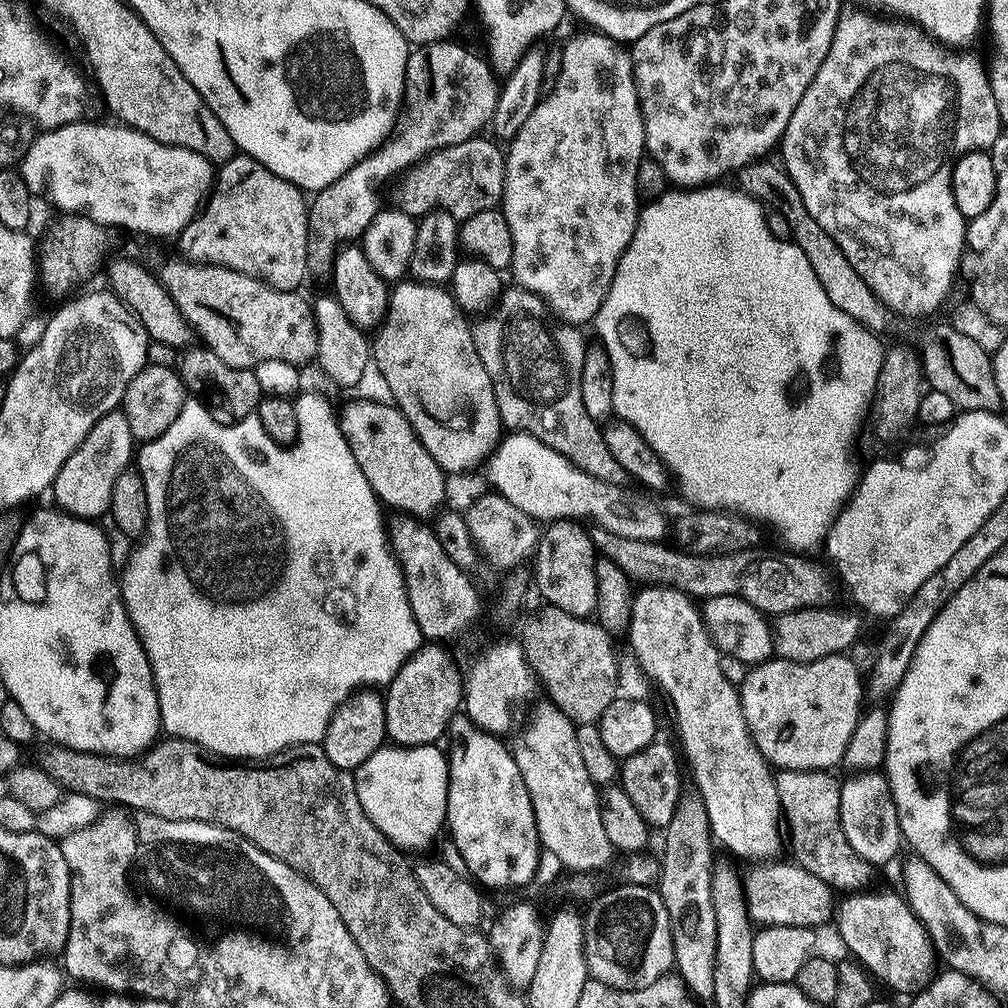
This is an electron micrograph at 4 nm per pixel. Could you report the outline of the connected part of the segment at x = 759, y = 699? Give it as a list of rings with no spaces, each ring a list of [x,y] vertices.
[[[841,654],[838,656],[827,656],[821,660],[815,660],[809,664],[802,662],[794,662],[793,660],[781,660],[773,658],[765,660],[764,663],[749,667],[746,678],[738,685],[740,693],[740,705],[744,711],[744,717],[748,723],[748,730],[752,734],[752,740],[756,744],[756,748],[764,755],[764,759],[773,769],[787,770],[790,772],[814,772],[817,770],[832,770],[835,769],[835,764],[838,765],[843,761],[846,754],[846,746],[850,742],[850,736],[854,734],[854,730],[860,721],[860,713],[864,696],[866,697],[866,684],[860,680],[860,672],[856,669],[856,664],[851,660],[851,655]]]

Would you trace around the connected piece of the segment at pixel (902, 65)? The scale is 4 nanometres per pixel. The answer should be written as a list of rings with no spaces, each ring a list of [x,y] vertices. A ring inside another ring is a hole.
[[[852,8],[852,9],[850,9],[850,10],[849,10],[849,12],[848,12],[848,9],[847,9],[847,10],[844,10],[844,11],[841,11],[841,13],[840,13],[840,17],[839,17],[839,18],[838,18],[838,26],[837,26],[837,27],[836,27],[836,29],[835,29],[835,30],[834,30],[834,42],[830,42],[830,50],[829,50],[829,51],[828,51],[828,53],[827,53],[827,54],[826,54],[826,58],[825,58],[825,59],[824,59],[824,61],[823,61],[823,62],[822,62],[822,66],[818,66],[818,74],[817,74],[817,75],[816,75],[816,77],[815,77],[815,78],[814,78],[814,82],[810,82],[810,86],[809,86],[809,87],[808,87],[808,89],[807,89],[807,90],[806,90],[806,94],[802,94],[802,102],[798,102],[798,106],[797,106],[797,107],[796,107],[796,109],[795,109],[795,110],[794,110],[794,114],[790,114],[790,122],[789,122],[789,123],[788,123],[788,125],[787,125],[787,126],[786,126],[786,130],[785,130],[785,131],[784,131],[784,137],[782,137],[782,139],[781,139],[781,140],[780,140],[780,142],[779,142],[779,145],[778,145],[778,153],[779,153],[779,152],[780,152],[780,156],[781,156],[781,158],[780,158],[780,157],[779,157],[779,159],[780,159],[780,160],[781,160],[781,161],[782,161],[782,167],[783,167],[783,169],[784,169],[784,171],[785,171],[785,172],[787,172],[787,174],[788,174],[788,176],[789,176],[789,178],[791,178],[791,179],[792,179],[792,181],[793,181],[793,182],[794,182],[794,186],[798,186],[798,194],[802,194],[802,202],[806,202],[806,210],[810,210],[810,214],[814,214],[814,218],[815,218],[815,220],[816,220],[816,221],[818,221],[818,226],[822,226],[822,230],[826,230],[826,234],[830,234],[830,238],[834,238],[834,242],[838,242],[838,246],[839,246],[839,247],[840,247],[840,249],[841,249],[841,250],[842,250],[842,254],[843,254],[843,255],[844,255],[844,256],[845,256],[845,257],[846,257],[846,258],[847,258],[847,259],[848,259],[848,261],[849,261],[849,262],[850,262],[850,266],[854,266],[854,270],[858,270],[858,274],[862,274],[862,282],[866,282],[866,286],[870,286],[870,290],[874,290],[874,294],[875,294],[875,295],[876,295],[876,296],[877,296],[877,297],[878,297],[878,298],[879,298],[879,299],[880,299],[880,301],[881,301],[881,302],[883,302],[883,304],[885,304],[885,305],[887,305],[887,307],[888,307],[888,308],[890,308],[890,309],[892,309],[892,311],[893,311],[893,312],[895,312],[895,313],[897,313],[897,314],[899,314],[899,315],[900,315],[900,316],[901,316],[901,317],[904,317],[904,316],[928,316],[928,315],[930,315],[930,314],[931,314],[931,312],[936,312],[936,311],[938,311],[938,310],[939,310],[939,308],[940,308],[940,303],[942,303],[942,302],[943,302],[943,300],[944,300],[944,299],[946,299],[946,298],[947,298],[947,296],[948,296],[948,291],[950,291],[950,290],[951,290],[951,288],[952,288],[952,283],[954,283],[954,282],[955,282],[955,280],[956,280],[956,276],[957,276],[957,280],[958,280],[958,273],[959,273],[959,272],[960,272],[960,271],[961,271],[961,268],[962,268],[962,257],[963,257],[963,255],[964,255],[964,253],[965,253],[965,251],[966,251],[966,218],[965,218],[965,216],[963,216],[963,214],[961,214],[961,212],[960,212],[960,211],[959,211],[959,210],[958,210],[958,206],[957,206],[957,205],[956,205],[956,203],[955,203],[955,202],[954,202],[954,190],[953,190],[953,189],[952,189],[952,167],[954,167],[954,166],[955,166],[955,165],[956,165],[956,159],[957,159],[957,158],[959,158],[959,156],[965,156],[965,154],[966,154],[966,153],[967,153],[967,152],[974,152],[974,151],[977,151],[977,150],[988,150],[988,149],[991,149],[991,146],[992,146],[992,144],[993,144],[993,143],[994,143],[994,142],[995,142],[995,141],[996,141],[996,139],[998,139],[998,137],[1000,137],[1000,135],[1001,135],[1001,134],[1002,134],[1002,125],[1001,125],[1001,123],[1000,123],[1000,118],[999,118],[999,114],[998,114],[998,105],[997,105],[997,103],[996,103],[996,101],[995,101],[995,100],[994,100],[994,91],[992,91],[992,90],[991,90],[991,82],[990,82],[990,80],[989,80],[989,73],[988,73],[988,72],[987,72],[987,71],[986,71],[986,64],[985,64],[985,62],[984,62],[984,64],[983,64],[983,62],[982,62],[982,61],[980,61],[980,60],[979,60],[979,58],[978,58],[978,57],[976,57],[976,56],[955,56],[955,54],[954,54],[954,53],[952,53],[952,52],[955,52],[955,51],[952,51],[952,50],[944,50],[944,53],[942,53],[942,54],[941,54],[941,56],[940,56],[940,72],[939,72],[939,70],[938,70],[938,69],[936,69],[936,68],[923,68],[923,66],[922,66],[922,65],[920,65],[920,60],[919,60],[919,58],[918,58],[918,57],[916,57],[916,56],[936,56],[936,55],[938,55],[938,54],[939,54],[939,52],[940,52],[940,51],[942,51],[942,48],[941,48],[941,45],[940,45],[940,44],[939,44],[939,43],[937,43],[937,41],[935,41],[935,40],[933,40],[933,39],[932,39],[932,37],[931,37],[931,36],[929,36],[929,35],[928,35],[928,33],[926,33],[926,32],[922,32],[922,31],[920,31],[920,29],[919,29],[919,28],[917,28],[917,27],[916,27],[916,25],[915,25],[915,24],[913,24],[913,23],[911,23],[911,22],[899,22],[899,21],[896,21],[896,20],[893,20],[893,19],[890,19],[890,18],[880,18],[880,19],[884,19],[884,20],[875,20],[875,18],[874,18],[874,17],[872,17],[872,16],[867,16],[867,14],[868,14],[868,15],[872,15],[872,14],[869,14],[869,13],[868,13],[868,12],[867,12],[867,11],[864,11],[864,12],[859,12],[859,10],[858,10],[858,9],[856,9],[856,8]]]

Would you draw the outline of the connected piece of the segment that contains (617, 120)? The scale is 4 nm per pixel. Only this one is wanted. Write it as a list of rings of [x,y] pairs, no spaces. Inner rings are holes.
[[[584,30],[581,36],[576,36],[568,45],[563,45],[562,70],[556,79],[556,87],[539,100],[530,118],[526,118],[522,130],[518,130],[516,137],[507,145],[504,157],[506,178],[502,201],[502,211],[510,226],[510,238],[514,238],[514,254],[510,269],[510,275],[514,278],[512,280],[521,288],[535,293],[559,319],[573,326],[584,326],[587,320],[588,323],[595,321],[598,310],[612,285],[618,262],[634,234],[636,220],[640,217],[642,207],[642,196],[636,187],[636,175],[640,161],[645,159],[645,156],[644,119],[640,113],[640,99],[636,89],[631,51],[621,41],[611,40],[603,32]]]

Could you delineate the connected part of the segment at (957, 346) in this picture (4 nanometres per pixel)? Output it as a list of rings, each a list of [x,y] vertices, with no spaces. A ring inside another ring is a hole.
[[[951,323],[936,324],[920,336],[920,367],[927,387],[934,392],[946,394],[950,402],[960,410],[986,410],[996,412],[1000,407],[1000,395],[992,374],[992,358],[978,342],[958,334]]]

